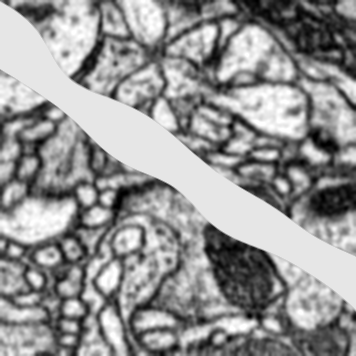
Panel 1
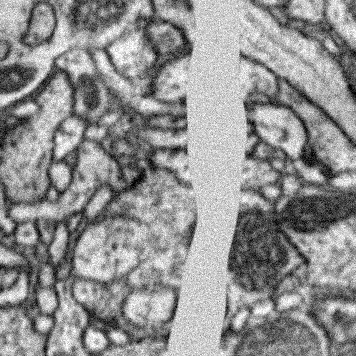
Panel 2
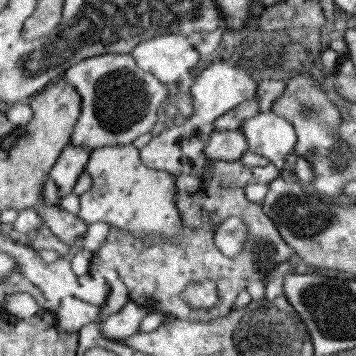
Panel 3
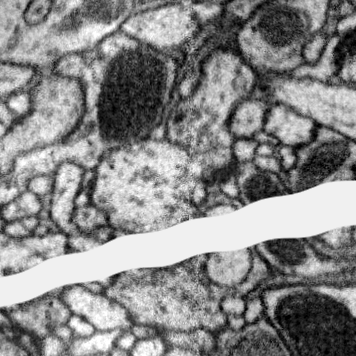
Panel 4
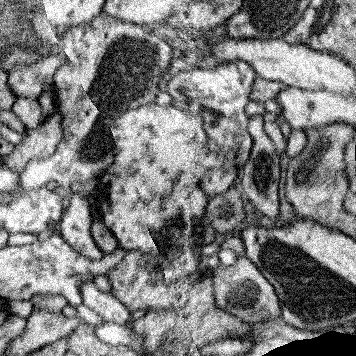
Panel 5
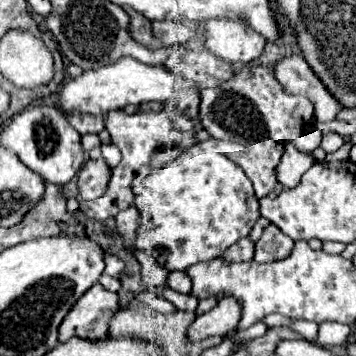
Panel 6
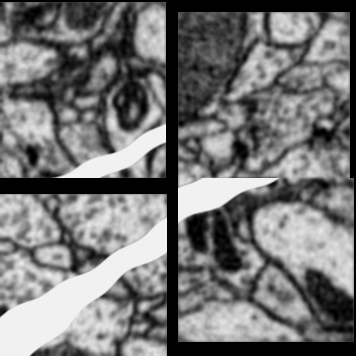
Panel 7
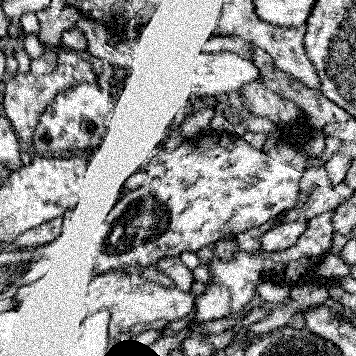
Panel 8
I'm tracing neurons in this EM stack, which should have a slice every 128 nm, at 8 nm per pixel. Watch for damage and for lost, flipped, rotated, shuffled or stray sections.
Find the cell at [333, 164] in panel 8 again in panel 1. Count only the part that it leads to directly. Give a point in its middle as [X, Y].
[55, 114]

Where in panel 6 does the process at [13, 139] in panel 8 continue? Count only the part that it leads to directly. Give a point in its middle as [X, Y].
[51, 147]

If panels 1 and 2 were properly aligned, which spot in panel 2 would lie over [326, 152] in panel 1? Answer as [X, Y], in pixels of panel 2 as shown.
[318, 165]

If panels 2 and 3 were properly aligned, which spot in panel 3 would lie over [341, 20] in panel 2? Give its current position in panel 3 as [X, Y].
[355, 33]

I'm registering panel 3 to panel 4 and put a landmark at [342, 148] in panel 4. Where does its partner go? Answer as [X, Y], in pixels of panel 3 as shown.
[351, 152]

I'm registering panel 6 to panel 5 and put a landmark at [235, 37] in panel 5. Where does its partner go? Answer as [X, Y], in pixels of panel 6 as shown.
[128, 68]

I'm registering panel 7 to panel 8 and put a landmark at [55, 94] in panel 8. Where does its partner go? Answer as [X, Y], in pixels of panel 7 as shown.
[58, 129]

